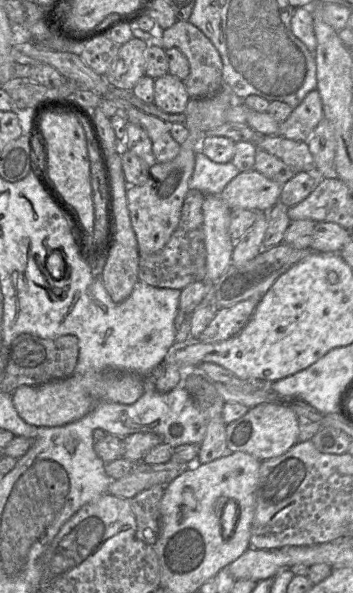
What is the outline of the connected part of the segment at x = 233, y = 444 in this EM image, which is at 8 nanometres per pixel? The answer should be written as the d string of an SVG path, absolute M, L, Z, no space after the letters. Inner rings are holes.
M263 403L252 408L238 420L226 425L228 452L245 452L260 461L276 458L290 450L299 436L299 419L288 406Z

